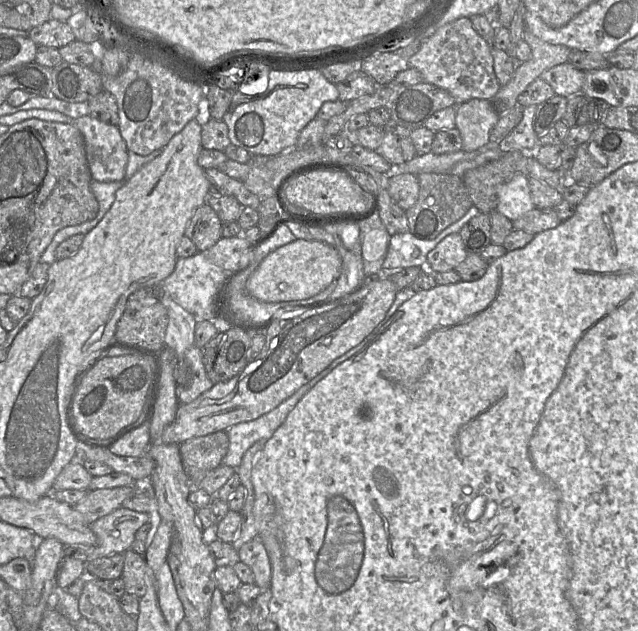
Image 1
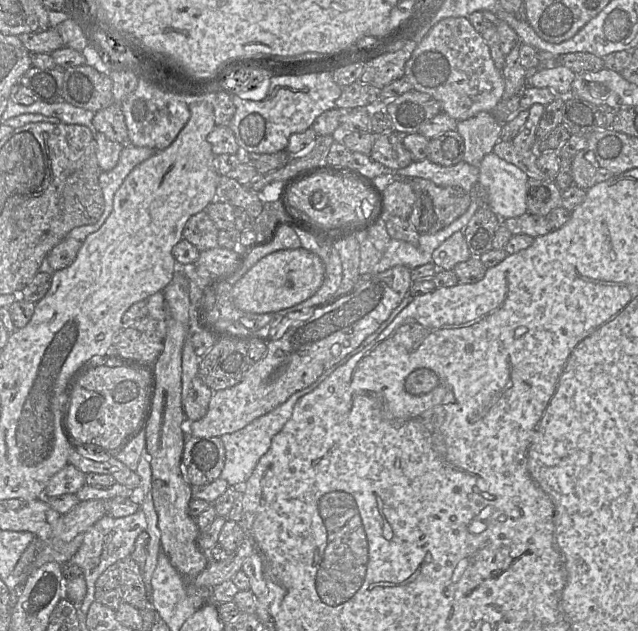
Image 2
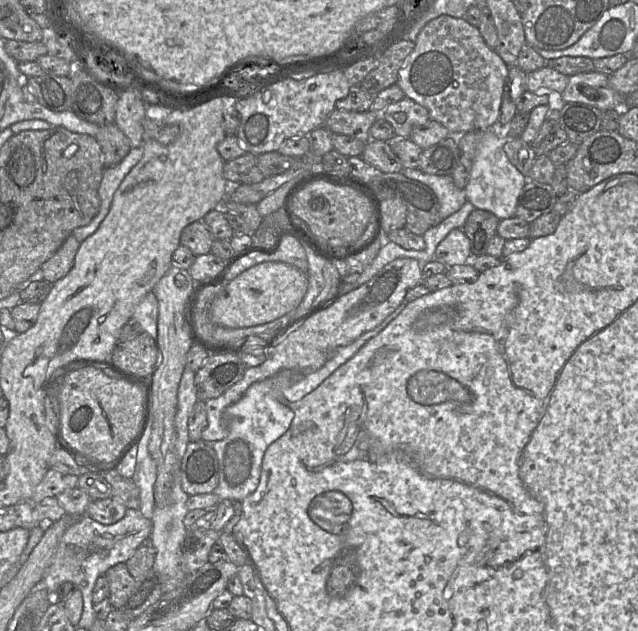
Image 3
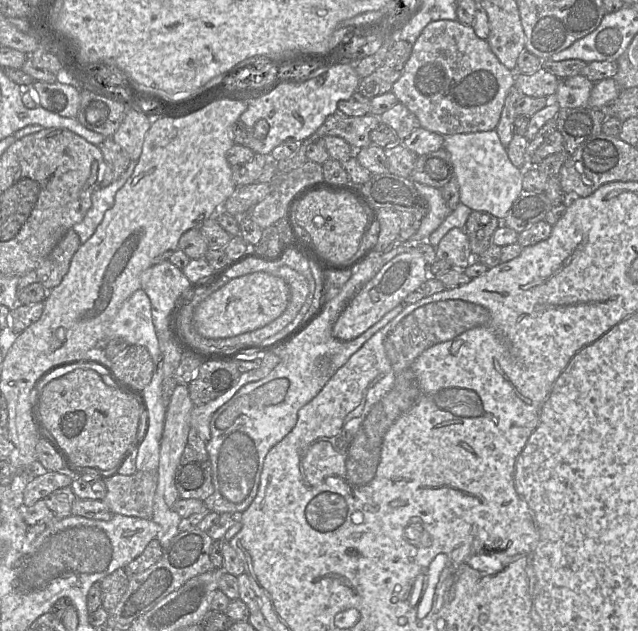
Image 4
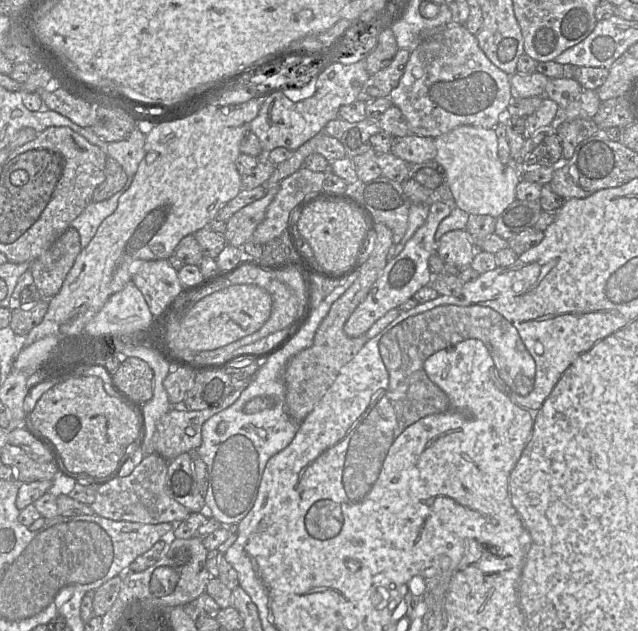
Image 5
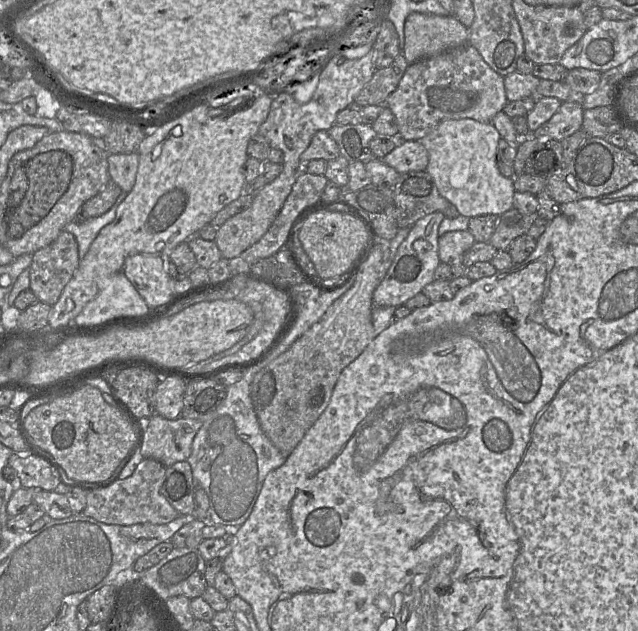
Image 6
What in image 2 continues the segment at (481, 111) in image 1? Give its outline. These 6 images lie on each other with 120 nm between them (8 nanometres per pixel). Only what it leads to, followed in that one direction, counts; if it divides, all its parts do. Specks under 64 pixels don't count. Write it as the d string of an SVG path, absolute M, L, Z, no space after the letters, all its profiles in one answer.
M480 112L475 116L458 121L457 132L464 140L463 161L479 166L482 159L489 153L500 140L502 124L491 112Z

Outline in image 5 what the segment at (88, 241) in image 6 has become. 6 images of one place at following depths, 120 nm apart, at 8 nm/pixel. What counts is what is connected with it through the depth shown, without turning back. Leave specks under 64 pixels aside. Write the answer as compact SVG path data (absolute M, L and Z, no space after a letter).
M128 177L124 187L109 199L101 202L91 201L83 212L76 217L70 227L76 229L81 237L81 249L87 247L102 221L117 208L120 196L130 187L133 177Z

